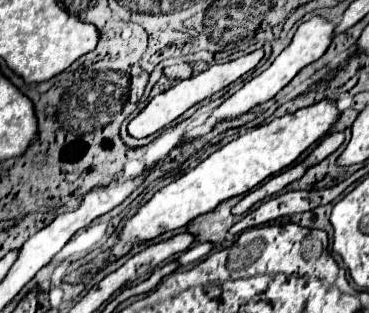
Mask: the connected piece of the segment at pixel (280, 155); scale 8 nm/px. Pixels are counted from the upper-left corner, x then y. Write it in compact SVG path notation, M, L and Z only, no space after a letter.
M323 99L319 103L313 103L309 107L303 107L291 115L285 115L281 119L273 119L271 123L265 123L231 143L227 143L223 149L209 155L205 161L201 161L195 169L181 175L161 191L157 191L123 227L119 243L113 247L111 255L121 257L131 251L131 247L149 241L153 237L159 237L165 231L179 229L187 225L191 219L213 211L219 203L235 197L245 195L255 185L265 181L267 177L279 173L281 169L293 165L297 157L309 149L313 143L327 137L335 123L341 119L341 111L337 111L335 99Z

